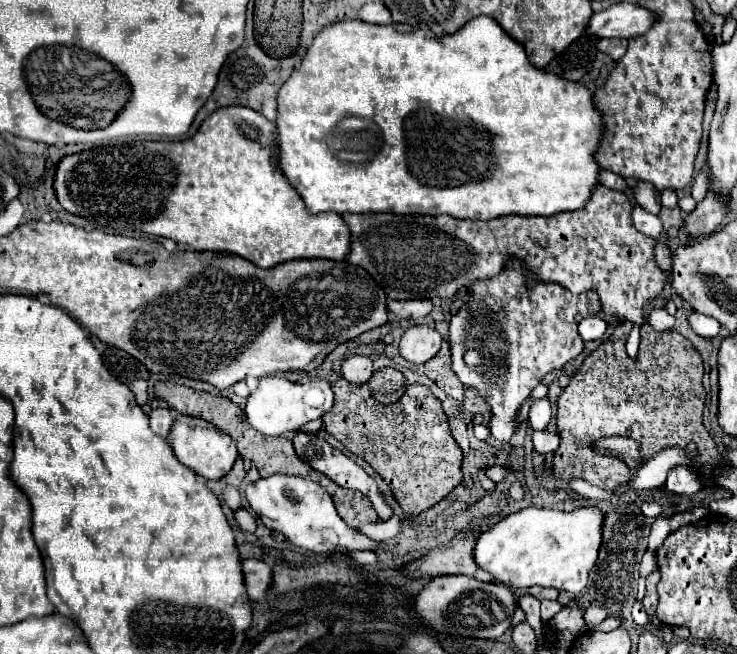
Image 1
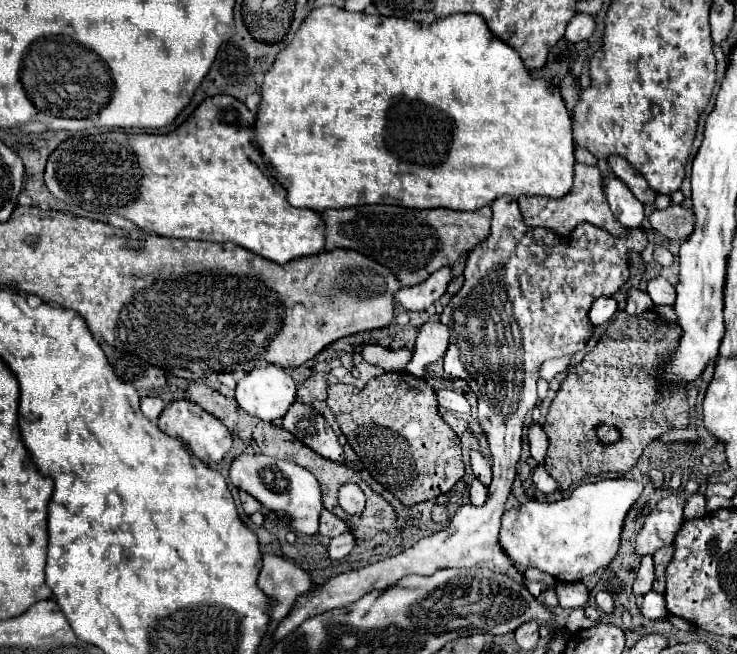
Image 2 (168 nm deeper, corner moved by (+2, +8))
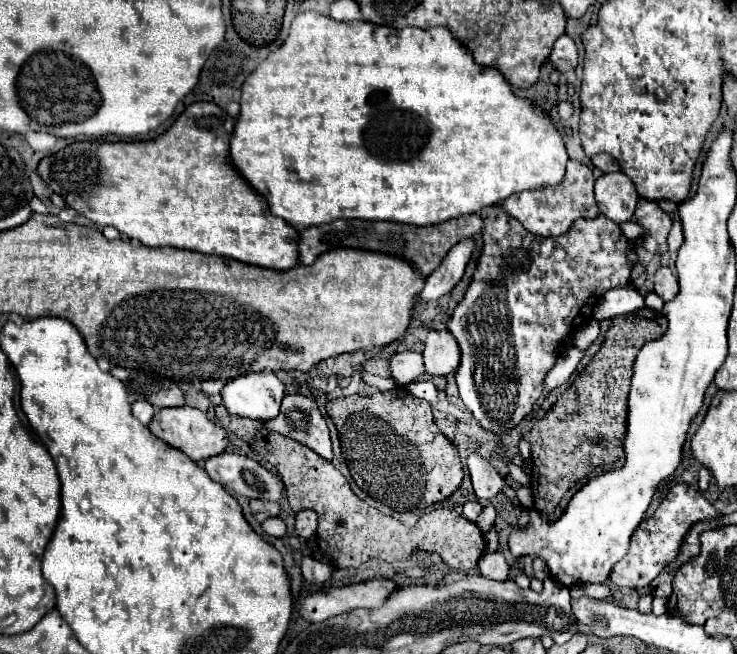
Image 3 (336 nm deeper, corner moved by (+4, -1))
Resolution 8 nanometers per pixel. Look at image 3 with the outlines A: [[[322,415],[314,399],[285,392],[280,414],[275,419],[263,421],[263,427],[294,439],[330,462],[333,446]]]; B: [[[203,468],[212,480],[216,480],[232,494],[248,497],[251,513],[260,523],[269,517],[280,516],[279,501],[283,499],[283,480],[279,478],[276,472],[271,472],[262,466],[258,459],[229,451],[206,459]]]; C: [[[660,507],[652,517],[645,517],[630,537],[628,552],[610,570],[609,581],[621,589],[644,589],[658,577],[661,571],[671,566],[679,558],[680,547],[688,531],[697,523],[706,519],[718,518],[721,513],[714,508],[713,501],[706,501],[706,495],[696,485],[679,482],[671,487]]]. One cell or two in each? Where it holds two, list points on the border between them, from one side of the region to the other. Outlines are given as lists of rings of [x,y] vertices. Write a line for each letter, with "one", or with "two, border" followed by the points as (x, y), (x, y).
A: one
B: two, border (250, 500), (252, 498), (261, 498), (278, 503)
C: one

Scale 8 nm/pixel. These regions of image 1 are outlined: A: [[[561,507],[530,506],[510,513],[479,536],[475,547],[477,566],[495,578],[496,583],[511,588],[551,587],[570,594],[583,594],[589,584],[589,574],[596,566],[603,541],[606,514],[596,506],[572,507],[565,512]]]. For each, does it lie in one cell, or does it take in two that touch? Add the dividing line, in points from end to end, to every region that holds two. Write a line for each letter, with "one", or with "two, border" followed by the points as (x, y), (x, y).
A: one

